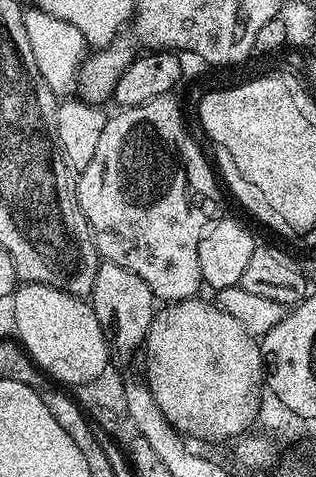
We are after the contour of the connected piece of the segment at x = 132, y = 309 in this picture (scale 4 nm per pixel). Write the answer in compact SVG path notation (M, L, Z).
M102 261L97 268L91 305L95 320L99 320L99 328L103 328L103 336L114 363L127 361L136 350L138 353L144 347L155 313L155 299L151 288L147 288L147 284L143 284L135 272L127 272L127 268L119 268L119 264Z

